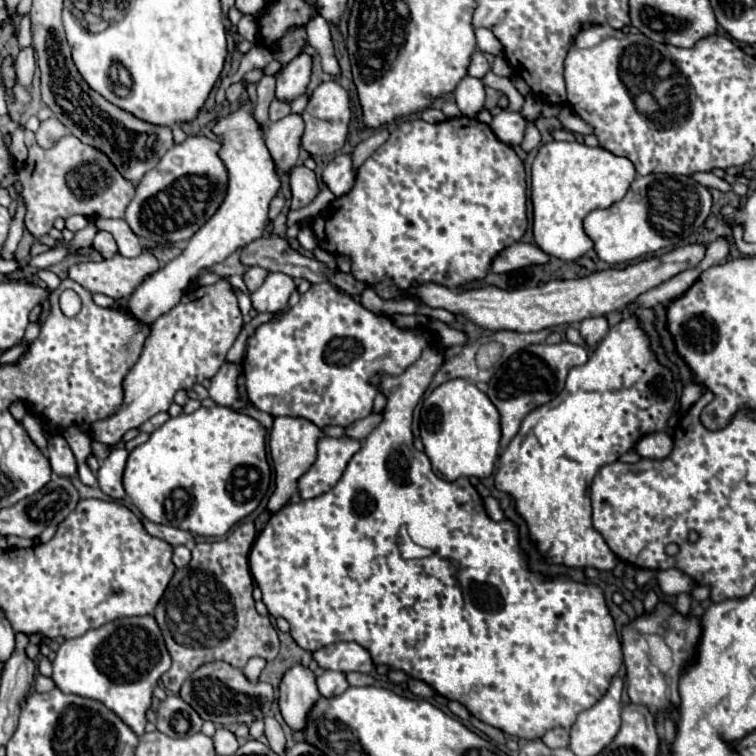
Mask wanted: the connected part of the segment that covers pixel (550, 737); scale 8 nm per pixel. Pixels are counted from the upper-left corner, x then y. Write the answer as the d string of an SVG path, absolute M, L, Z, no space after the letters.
M552 727L550 731L544 733L542 741L544 741L548 747L552 747L552 749L556 749L556 747L566 747L566 745L568 745L568 729L564 729L564 727Z

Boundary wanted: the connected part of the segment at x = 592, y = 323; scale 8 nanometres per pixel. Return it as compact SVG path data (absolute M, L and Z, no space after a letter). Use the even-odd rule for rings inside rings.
M592 317L592 319L584 319L580 323L580 335L586 341L588 349L594 347L596 343L600 343L606 333L608 333L608 321L606 321L606 317Z

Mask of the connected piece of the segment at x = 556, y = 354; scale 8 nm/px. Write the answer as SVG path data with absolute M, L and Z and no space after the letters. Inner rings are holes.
M560 341L556 345L548 345L548 343L528 345L502 363L502 367L490 379L488 391L486 391L488 399L496 405L498 413L502 417L502 441L500 441L502 447L506 447L508 441L518 433L522 419L534 407L540 407L540 405L552 401L552 397L556 397L556 393L560 393L560 389L564 389L568 371L572 367L584 365L586 361L588 361L588 351L582 345Z

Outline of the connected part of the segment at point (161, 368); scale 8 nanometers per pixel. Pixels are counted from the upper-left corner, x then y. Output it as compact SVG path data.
M220 277L208 287L190 287L178 305L152 323L144 351L124 379L122 407L116 415L92 423L92 439L106 445L116 445L128 429L140 427L160 411L168 411L178 389L190 389L192 385L218 373L240 331L242 313L238 307L238 297L226 277Z

